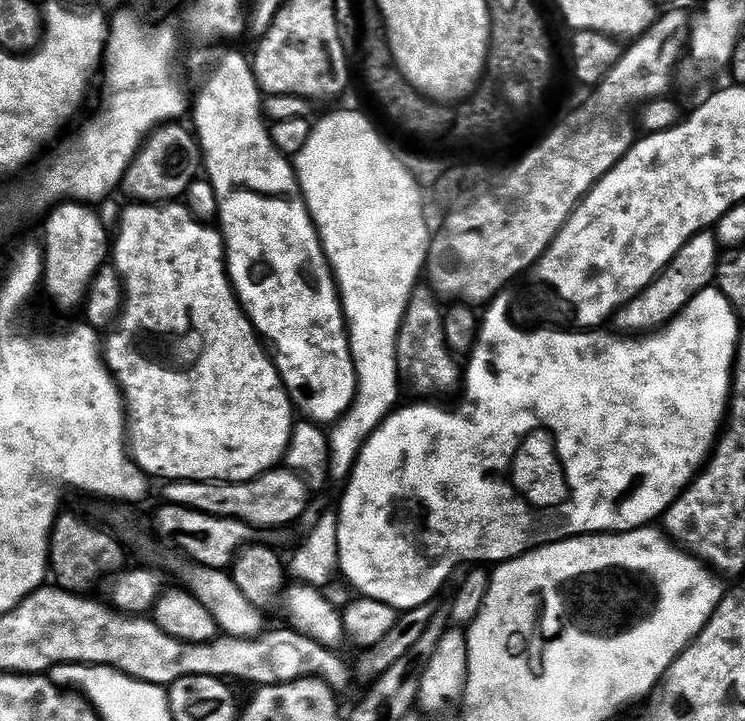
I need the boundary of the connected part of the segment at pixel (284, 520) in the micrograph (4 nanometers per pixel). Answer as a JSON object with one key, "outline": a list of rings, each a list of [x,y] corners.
{"outline":[[[280,466],[271,472],[263,472],[256,480],[241,484],[221,484],[214,480],[182,480],[167,485],[164,500],[170,504],[181,504],[207,516],[223,520],[240,520],[253,529],[284,528],[292,524],[310,508],[310,488],[301,475]]]}

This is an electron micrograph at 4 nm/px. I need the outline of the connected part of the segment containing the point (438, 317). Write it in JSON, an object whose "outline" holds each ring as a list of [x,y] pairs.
{"outline":[[[417,286],[412,292],[402,318],[396,343],[396,361],[403,391],[412,398],[436,398],[459,393],[462,388],[462,368],[456,365],[457,357],[449,348],[444,333],[445,313],[440,310],[435,292],[428,286]]]}

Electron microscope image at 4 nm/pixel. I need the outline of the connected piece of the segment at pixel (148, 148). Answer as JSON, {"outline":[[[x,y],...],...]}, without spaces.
{"outline":[[[180,122],[163,125],[144,141],[143,148],[124,175],[122,192],[129,196],[129,201],[138,204],[176,202],[198,180],[202,172],[200,142],[182,125]]]}

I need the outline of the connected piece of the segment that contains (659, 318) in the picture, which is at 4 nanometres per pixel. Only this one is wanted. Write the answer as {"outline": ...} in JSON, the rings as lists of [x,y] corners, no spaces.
{"outline":[[[715,231],[699,232],[673,260],[664,267],[664,271],[644,289],[625,304],[614,317],[617,329],[628,334],[651,334],[664,327],[685,308],[702,290],[713,287],[716,279],[716,265],[722,255],[722,245],[716,239]]]}

